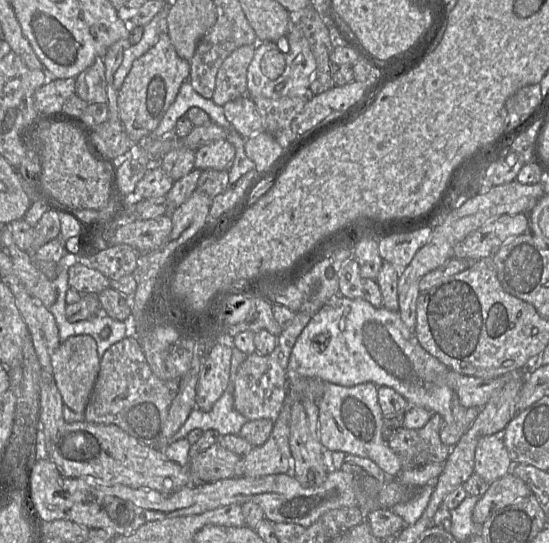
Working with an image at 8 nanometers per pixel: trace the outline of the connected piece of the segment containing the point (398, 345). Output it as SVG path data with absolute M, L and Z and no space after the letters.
M338 295L311 318L299 335L289 357L287 380L318 378L323 382L346 387L363 383L373 383L377 387L387 386L402 395L410 406L425 408L431 414L439 414L444 423L453 423L463 419L466 408L460 404L457 394L446 385L448 369L421 347L415 333L401 320L399 312L385 307L375 308L363 299L349 299Z

